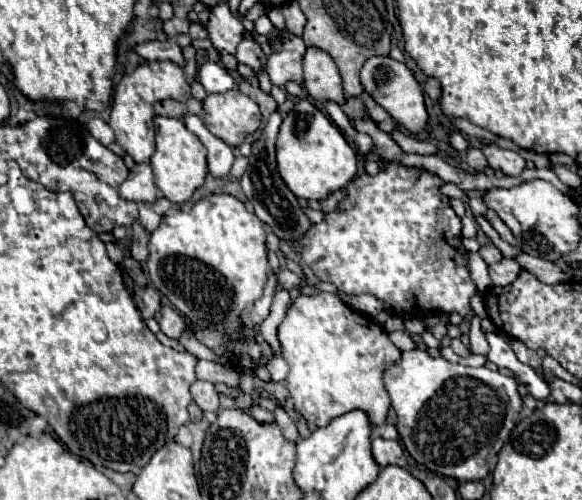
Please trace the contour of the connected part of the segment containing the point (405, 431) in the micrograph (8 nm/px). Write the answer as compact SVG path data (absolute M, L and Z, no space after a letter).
M424 350L404 352L400 364L394 364L386 370L384 382L392 400L392 408L400 420L396 424L400 440L410 456L430 472L450 476L458 482L482 480L488 476L492 458L508 442L508 436L518 420L518 412L522 410L522 398L516 390L518 384L514 378L502 376L498 370L490 370L486 366L470 368L452 364L444 358L432 358Z

